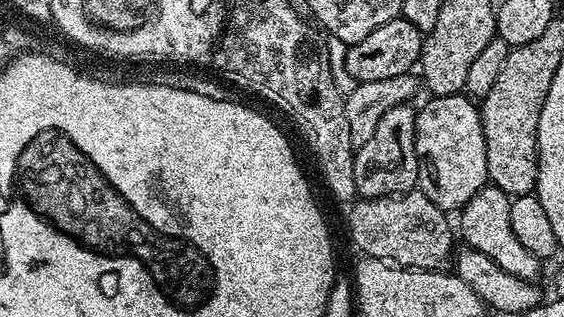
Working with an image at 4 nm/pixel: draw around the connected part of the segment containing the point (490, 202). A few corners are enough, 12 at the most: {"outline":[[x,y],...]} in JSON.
{"outline":[[489,183],[459,210],[467,248],[536,281],[541,258],[510,227],[508,194]]}

